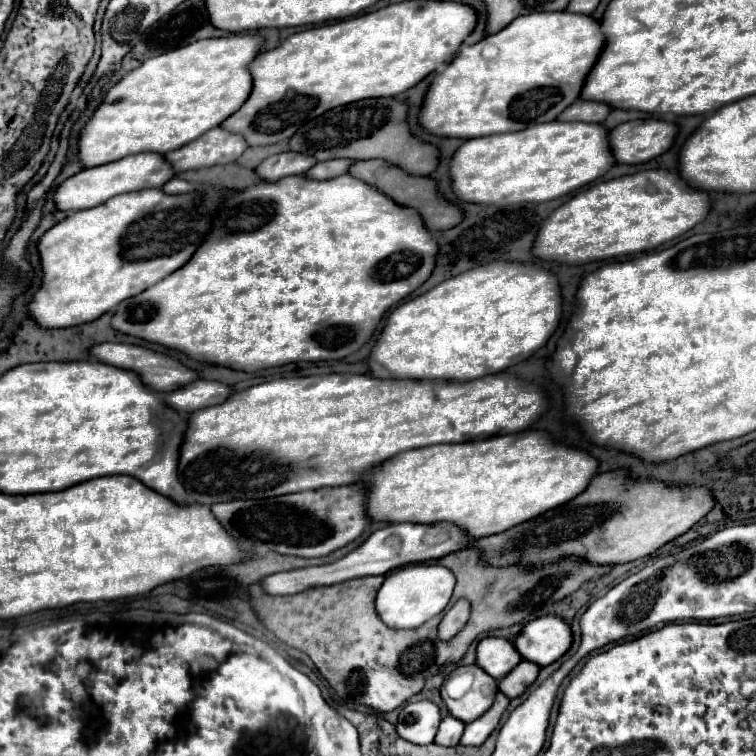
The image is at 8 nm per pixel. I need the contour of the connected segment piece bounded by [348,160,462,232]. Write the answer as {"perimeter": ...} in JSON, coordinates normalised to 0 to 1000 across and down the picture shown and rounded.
{"perimeter":[[[479,212],[479,214],[468,214],[460,225],[463,233],[489,243],[492,249],[497,249],[500,254],[508,254],[516,265],[524,265],[524,270],[534,272],[534,275],[548,275],[553,278],[553,283],[558,283],[558,294],[563,296],[563,304],[569,307],[579,307],[579,304],[590,304],[603,299],[611,291],[611,283],[603,272],[593,270],[587,262],[579,259],[577,254],[577,241],[561,233],[542,233],[534,225],[508,214],[508,212]]]}

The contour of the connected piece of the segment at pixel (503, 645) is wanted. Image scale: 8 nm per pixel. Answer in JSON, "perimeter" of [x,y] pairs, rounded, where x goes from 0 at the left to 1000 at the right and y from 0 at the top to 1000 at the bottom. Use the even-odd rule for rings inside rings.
{"perimeter":[[[646,841],[630,854],[630,881],[635,881],[653,899],[664,899],[688,873],[690,870],[680,852],[667,844]]]}

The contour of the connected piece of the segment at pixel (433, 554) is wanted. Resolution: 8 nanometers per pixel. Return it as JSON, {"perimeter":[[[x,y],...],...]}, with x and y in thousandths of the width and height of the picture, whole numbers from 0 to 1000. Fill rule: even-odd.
{"perimeter":[[[516,693],[503,701],[497,701],[484,717],[479,717],[474,725],[468,725],[463,733],[455,738],[431,746],[431,749],[413,749],[413,751],[397,751],[397,754],[384,754],[384,757],[368,757],[357,759],[344,767],[344,775],[360,786],[360,788],[376,788],[376,786],[392,786],[413,775],[431,775],[431,772],[444,772],[455,767],[466,767],[471,762],[492,762],[492,759],[511,759],[513,754],[545,746],[545,743],[561,743],[569,738],[585,738],[601,728],[608,728],[616,722],[622,712],[611,706],[606,696],[598,693],[571,693],[571,696],[558,696],[558,693]]]}

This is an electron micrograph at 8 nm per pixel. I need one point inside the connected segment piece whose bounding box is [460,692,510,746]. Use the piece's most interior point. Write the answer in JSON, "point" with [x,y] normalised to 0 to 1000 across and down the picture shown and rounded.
{"point":[628,970]}

